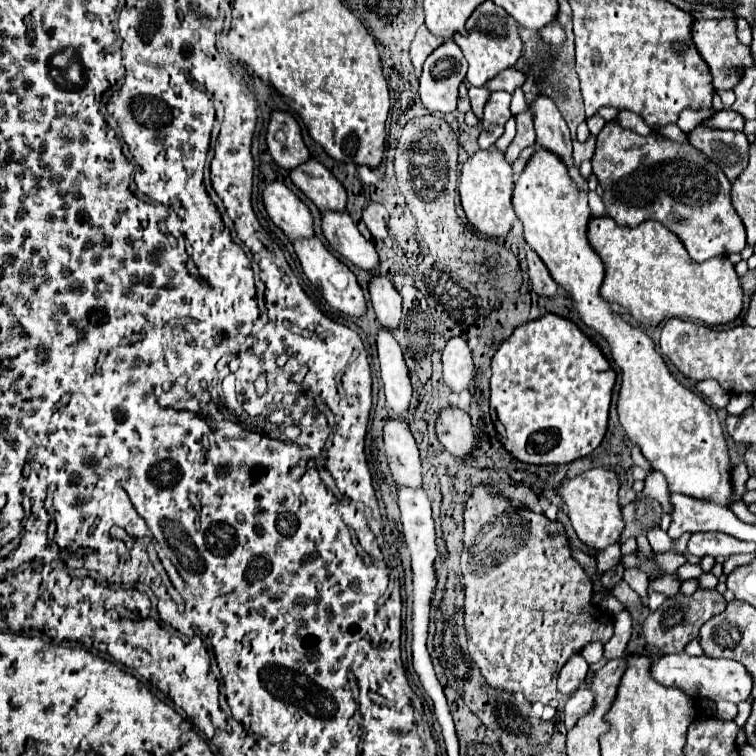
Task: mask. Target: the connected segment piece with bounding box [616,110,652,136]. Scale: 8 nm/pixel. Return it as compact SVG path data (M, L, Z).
M622 110L620 114L618 114L618 118L616 118L616 122L622 126L622 128L628 128L628 130L634 130L634 132L638 132L638 134L642 134L642 136L646 136L646 134L652 134L652 130L650 127L638 114L632 114L632 112L626 112L626 110Z

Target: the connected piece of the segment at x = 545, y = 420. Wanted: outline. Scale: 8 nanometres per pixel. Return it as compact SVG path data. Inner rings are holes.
M546 314L538 320L526 322L522 326L518 326L512 336L500 344L500 348L496 350L494 358L492 358L492 378L490 378L490 410L496 412L498 420L502 422L502 426L506 428L504 434L504 448L522 464L536 464L536 466L546 466L546 464L568 464L574 462L578 458L584 458L588 454L592 454L598 444L602 442L604 434L606 434L606 424L608 424L608 410L610 410L610 400L612 400L612 388L616 382L616 372L610 368L608 360L604 358L604 354L580 332L580 328L566 320L560 318L556 314Z

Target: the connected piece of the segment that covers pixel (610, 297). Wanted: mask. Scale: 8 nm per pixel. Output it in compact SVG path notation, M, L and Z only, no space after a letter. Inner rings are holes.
M592 218L588 238L606 266L600 294L606 302L620 304L644 326L658 326L668 318L690 318L708 326L734 322L742 312L740 278L726 256L702 264L694 262L680 238L672 238L666 226L648 220L636 228L618 226L612 218Z

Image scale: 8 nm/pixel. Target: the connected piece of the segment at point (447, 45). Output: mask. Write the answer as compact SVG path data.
M446 40L432 52L420 76L420 100L430 112L454 112L458 86L466 76L466 58L462 50L452 42Z

